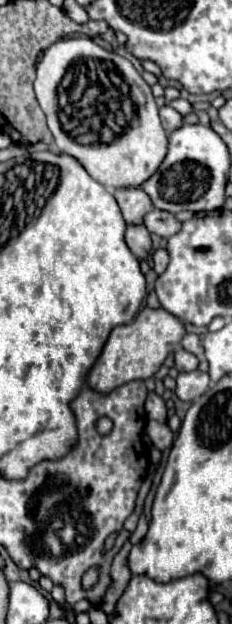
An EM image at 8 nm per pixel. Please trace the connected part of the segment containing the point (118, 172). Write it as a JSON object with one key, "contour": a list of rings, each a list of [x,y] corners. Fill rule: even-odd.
{"contour":[[[69,38],[55,42],[37,64],[35,94],[47,116],[47,126],[55,136],[61,152],[77,158],[85,170],[109,190],[141,188],[161,166],[167,154],[167,132],[159,118],[159,108],[149,84],[133,68],[133,64],[97,46],[89,38]]]}

